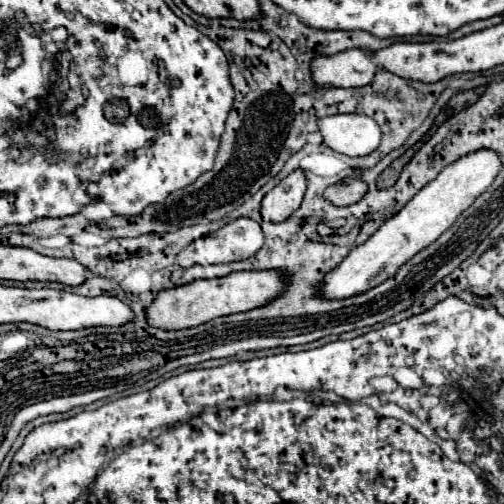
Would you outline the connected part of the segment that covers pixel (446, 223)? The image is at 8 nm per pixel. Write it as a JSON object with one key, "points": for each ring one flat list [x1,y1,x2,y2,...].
{"points":[[493,149,473,151,463,155,455,163,447,165,431,183,427,183,395,217,391,217,379,231,363,245,355,247,343,263,333,269,321,287,321,297,325,299,347,299,363,293,385,279,393,277,395,271,407,263,415,253,431,245,441,233,445,233,455,219,495,181,501,171,501,157]]}

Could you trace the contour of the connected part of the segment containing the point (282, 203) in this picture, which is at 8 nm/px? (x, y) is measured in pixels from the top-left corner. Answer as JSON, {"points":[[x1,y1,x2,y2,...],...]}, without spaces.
{"points":[[301,169,281,179,261,201,263,221,281,223,289,215,293,215,303,201,305,189,307,189,307,183,305,183,305,175]]}

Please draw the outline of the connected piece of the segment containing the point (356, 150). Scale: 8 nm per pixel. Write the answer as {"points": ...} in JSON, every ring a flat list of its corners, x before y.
{"points":[[331,115,319,119,317,125,323,135,323,143,347,157,369,155,381,143,379,125,367,115]]}

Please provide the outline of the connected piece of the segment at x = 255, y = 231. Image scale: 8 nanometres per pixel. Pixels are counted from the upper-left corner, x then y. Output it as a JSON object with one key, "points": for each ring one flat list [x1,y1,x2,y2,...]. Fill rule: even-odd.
{"points":[[235,219,231,223,227,223,225,227,221,227,219,231,205,235,201,239,195,239,189,247,185,247,179,255,177,255,177,263,181,267,191,267,191,265,211,265,211,263,231,263,231,261,241,261,241,259,249,259,251,255,255,255,261,247,263,247,263,231,259,227,259,223,255,223,253,219]]}

